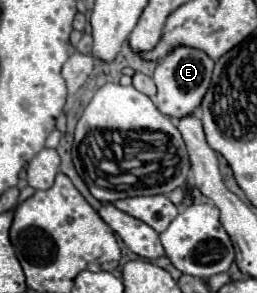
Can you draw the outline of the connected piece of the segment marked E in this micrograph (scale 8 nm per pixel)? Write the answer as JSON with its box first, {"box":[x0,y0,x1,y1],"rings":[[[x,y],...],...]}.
{"box":[153,46,213,118],"rings":[[[189,46],[173,48],[163,60],[159,60],[153,74],[159,102],[157,108],[173,118],[187,116],[201,104],[201,98],[205,96],[211,82],[211,72],[213,72],[213,60],[203,50],[195,50]]]}

